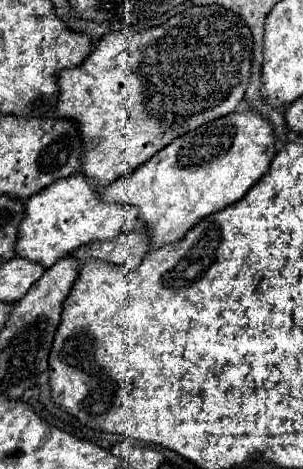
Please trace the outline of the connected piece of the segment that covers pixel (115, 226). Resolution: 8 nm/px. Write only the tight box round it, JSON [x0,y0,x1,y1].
[16,174,138,268]

